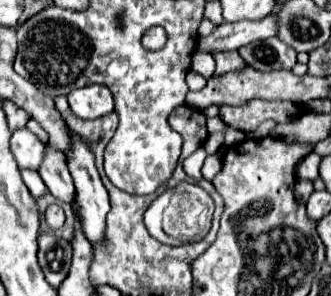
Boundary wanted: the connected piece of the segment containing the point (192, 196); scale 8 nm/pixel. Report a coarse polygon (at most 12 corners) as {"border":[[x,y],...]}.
{"border":[[200,185],[166,189],[144,213],[166,245],[190,243],[212,221]]}

